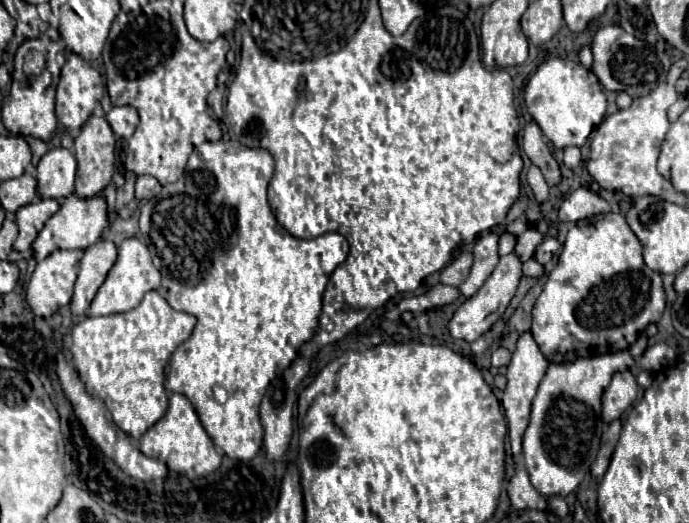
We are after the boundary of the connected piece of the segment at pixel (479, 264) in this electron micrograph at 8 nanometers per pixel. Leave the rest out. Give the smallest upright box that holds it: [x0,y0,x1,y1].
[461,233,499,297]

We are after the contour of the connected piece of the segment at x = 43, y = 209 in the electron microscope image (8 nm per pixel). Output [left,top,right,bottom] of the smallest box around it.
[13,199,59,253]

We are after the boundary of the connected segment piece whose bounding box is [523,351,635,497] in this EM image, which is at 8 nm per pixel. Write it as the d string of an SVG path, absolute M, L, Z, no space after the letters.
M629 351L583 357L575 363L549 363L533 399L531 421L523 437L523 457L531 485L543 497L567 497L589 473L601 439L601 395L619 371L635 365Z

